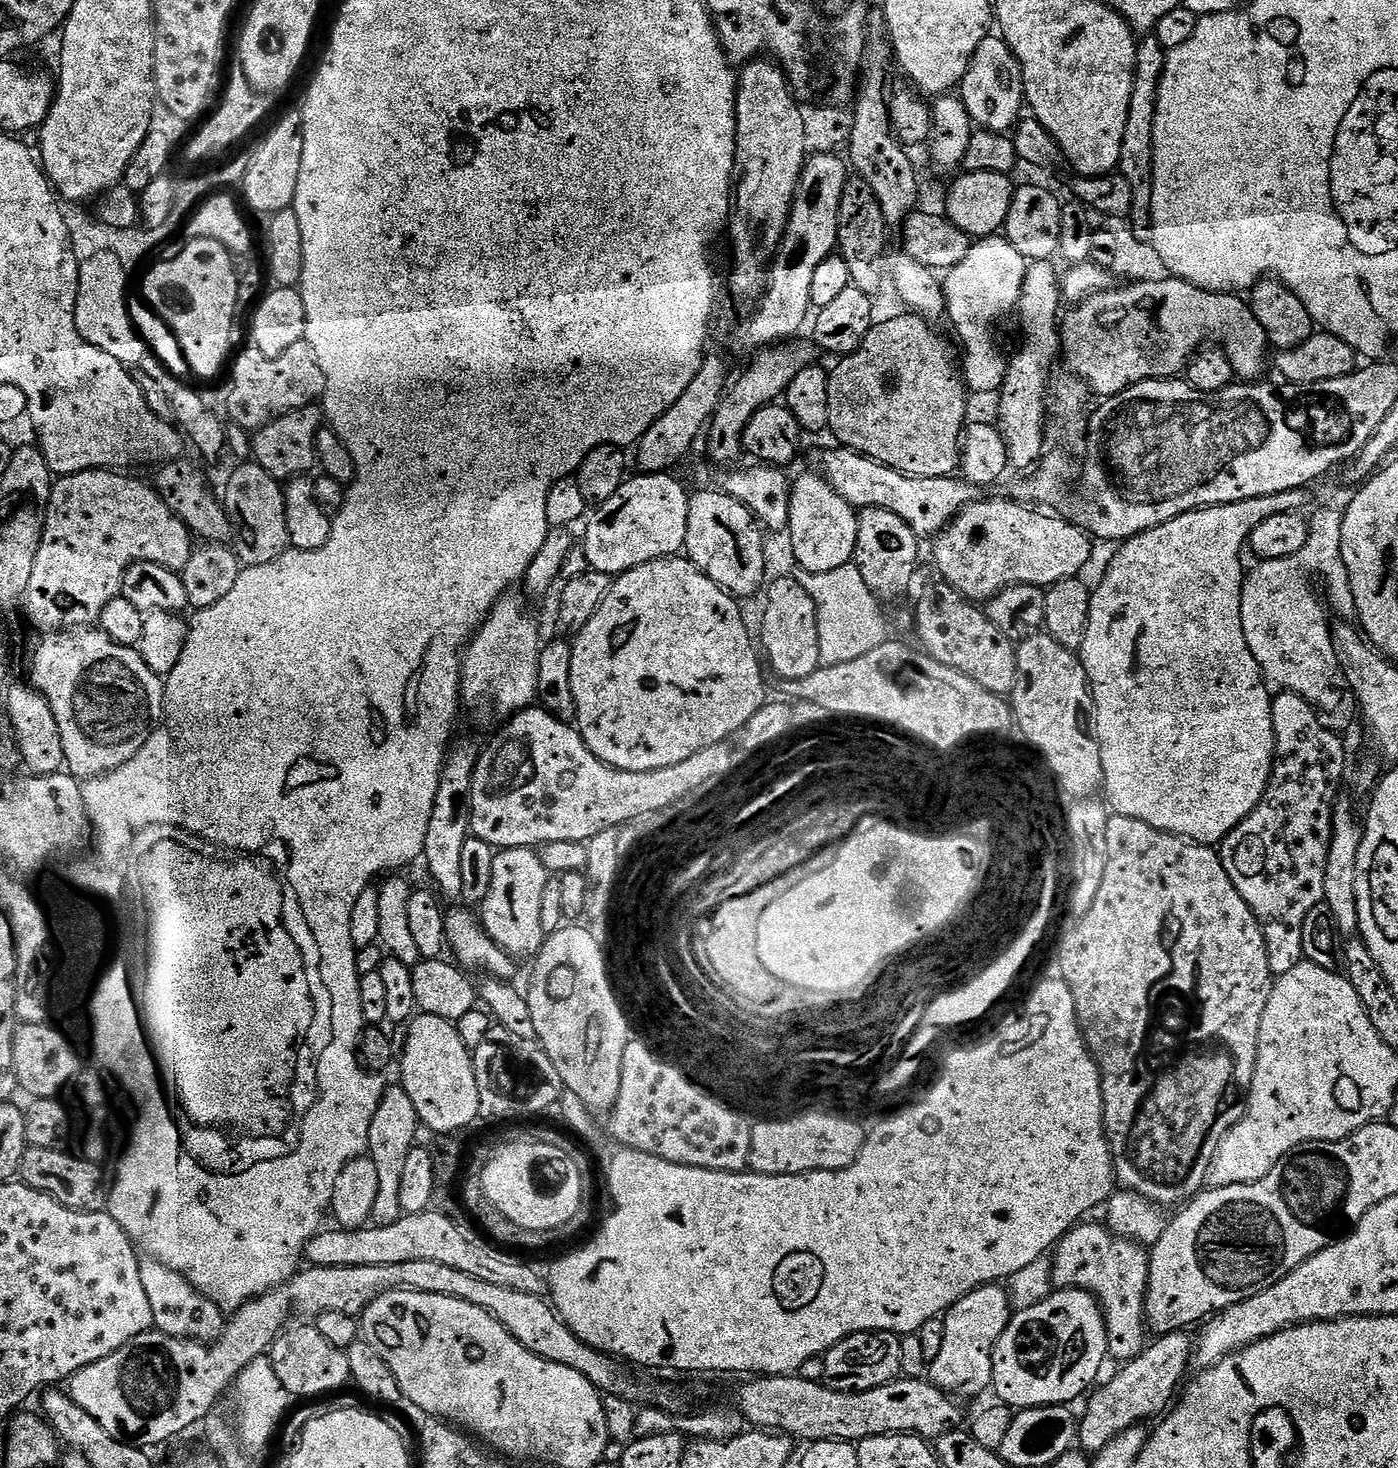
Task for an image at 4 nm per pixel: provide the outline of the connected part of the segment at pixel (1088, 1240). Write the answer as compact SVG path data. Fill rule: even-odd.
M1088 1223L1077 1224L1056 1245L1051 1257L1052 1283L1057 1289L1077 1288L1088 1292L1098 1301L1108 1331L1108 1355L1113 1361L1127 1362L1144 1351L1150 1336L1144 1315L1150 1252L1145 1245L1124 1239L1103 1223Z

